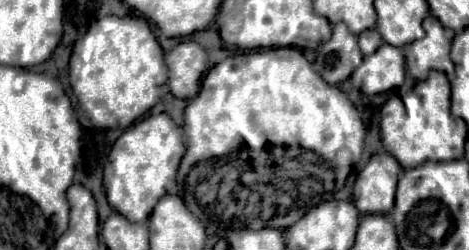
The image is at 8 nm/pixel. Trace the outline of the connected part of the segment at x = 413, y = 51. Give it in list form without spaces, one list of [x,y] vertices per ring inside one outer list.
[[[427,16],[423,22],[425,38],[415,40],[403,48],[407,70],[415,80],[425,80],[431,70],[439,70],[445,74],[453,72],[453,62],[449,58],[451,38],[447,30],[435,16]]]

